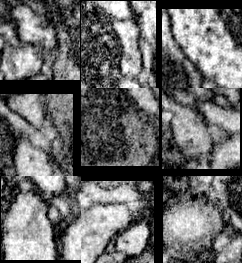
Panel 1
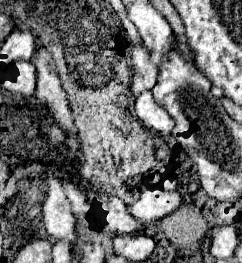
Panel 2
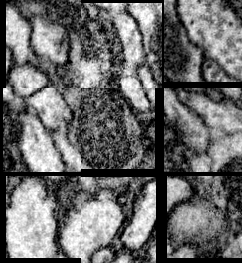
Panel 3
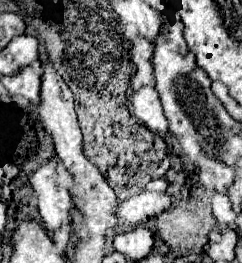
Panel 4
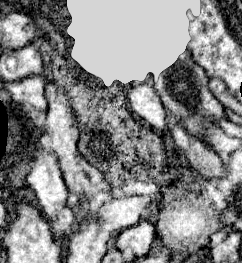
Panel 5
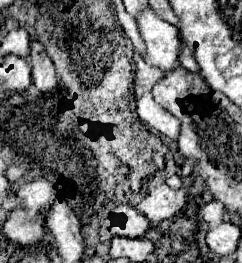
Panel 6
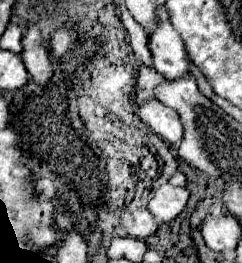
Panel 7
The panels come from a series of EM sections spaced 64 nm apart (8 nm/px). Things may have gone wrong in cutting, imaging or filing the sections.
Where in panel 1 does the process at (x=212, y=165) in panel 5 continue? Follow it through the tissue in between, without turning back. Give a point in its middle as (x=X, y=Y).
(x=188, y=128)

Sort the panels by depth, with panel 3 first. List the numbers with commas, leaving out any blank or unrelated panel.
3, 1, 5, 4, 2, 6, 7

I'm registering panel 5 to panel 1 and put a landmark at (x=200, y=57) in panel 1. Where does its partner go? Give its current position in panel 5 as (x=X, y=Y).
(x=201, y=48)

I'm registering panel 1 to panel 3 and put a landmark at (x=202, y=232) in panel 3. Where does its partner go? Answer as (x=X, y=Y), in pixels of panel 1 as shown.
(x=198, y=238)

